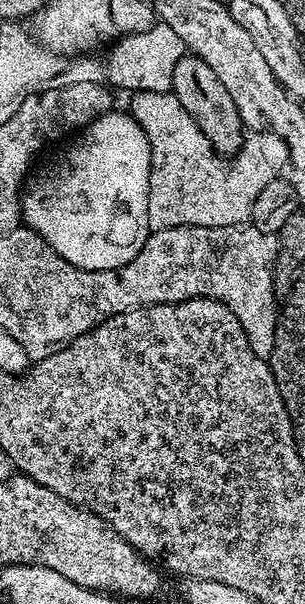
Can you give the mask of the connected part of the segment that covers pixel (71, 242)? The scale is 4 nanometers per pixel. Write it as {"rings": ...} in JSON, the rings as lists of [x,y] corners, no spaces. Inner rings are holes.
{"rings":[[[121,110],[100,114],[84,127],[72,139],[65,159],[46,174],[34,173],[21,192],[24,225],[75,268],[114,270],[127,264],[129,254],[115,252],[129,252],[119,248],[129,234],[129,220],[149,216],[149,173],[129,150],[129,121],[133,115]]]}

